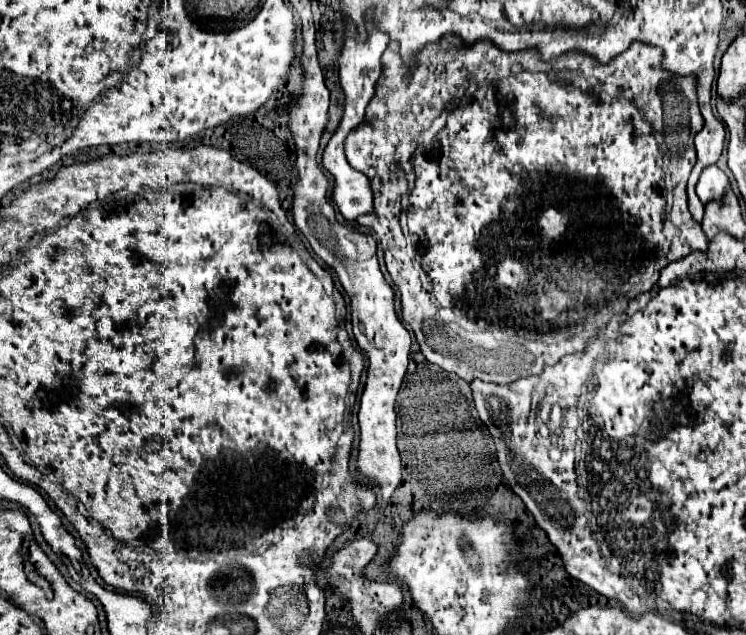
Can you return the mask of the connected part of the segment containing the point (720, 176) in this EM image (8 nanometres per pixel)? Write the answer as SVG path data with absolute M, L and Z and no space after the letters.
M707 166L699 178L697 196L701 198L703 204L707 204L709 200L719 200L725 194L727 182L729 180L723 170L719 170L717 166Z

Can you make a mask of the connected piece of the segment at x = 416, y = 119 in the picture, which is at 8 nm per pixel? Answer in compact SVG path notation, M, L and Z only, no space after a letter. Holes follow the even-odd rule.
M449 34L449 36L443 36L441 42L429 44L419 52L419 66L415 70L415 78L413 74L409 76L407 66L403 66L399 58L397 42L389 42L381 62L383 62L383 72L375 86L375 96L367 106L365 122L347 136L345 152L347 152L349 164L369 176L373 196L375 196L373 212L359 216L357 222L361 226L367 226L371 232L379 234L379 240L385 252L387 270L401 292L403 320L415 332L417 342L421 346L421 354L429 362L441 366L447 372L457 374L467 382L471 382L473 378L479 378L485 382L505 384L521 376L533 376L533 374L539 374L547 364L557 364L563 356L581 350L591 338L597 336L597 330L603 328L613 314L621 314L627 308L627 302L631 298L653 288L653 284L659 278L657 270L671 262L669 252L665 250L665 236L663 236L663 214L667 210L667 200L675 200L673 186L679 184L679 176L687 174L687 170L673 170L677 174L671 174L661 166L663 158L661 158L661 150L657 150L657 142L653 134L655 132L665 134L665 142L671 140L671 146L675 148L675 152L671 150L671 154L673 156L677 154L677 158L673 158L675 162L679 160L679 164L685 164L685 160L689 158L695 160L695 156L691 154L691 150L695 150L693 136L701 130L703 118L695 100L693 76L667 74L665 70L661 70L661 50L647 44L639 44L639 42L627 48L627 52L619 54L607 66L599 66L597 60L579 52L567 52L551 62L543 62L533 50L503 52L495 48L489 40L479 40L473 46L465 46L459 36ZM443 116L447 116L445 124L435 126L435 118L443 118ZM547 208L557 208L561 214L569 216L567 230L555 240L545 240L537 228L537 218ZM401 212L407 214L407 230L409 230L407 236L403 236L401 232L401 224L399 224ZM417 246L421 246L421 270L425 270L425 288L421 280L415 280L413 262L417 262ZM503 346L507 348L507 356L481 356L483 350L495 350Z

